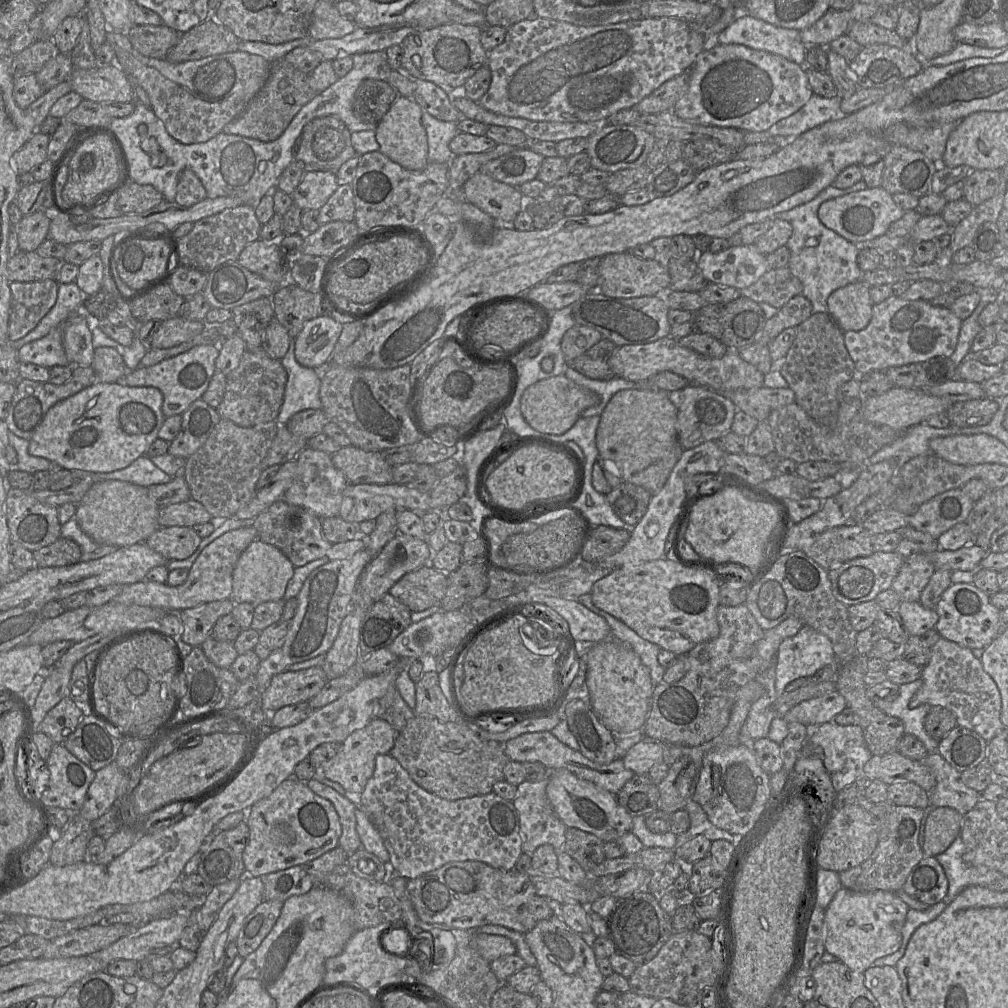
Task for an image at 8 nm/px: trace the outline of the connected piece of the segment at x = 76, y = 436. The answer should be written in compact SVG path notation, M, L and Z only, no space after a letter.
M97 381L80 392L52 406L29 439L29 454L50 460L62 469L106 473L129 466L144 455L158 438L165 416L162 412L163 395L154 387L132 387L119 383Z

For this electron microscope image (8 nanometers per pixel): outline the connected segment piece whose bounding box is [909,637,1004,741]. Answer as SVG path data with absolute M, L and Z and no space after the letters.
M941 637L932 647L931 658L923 667L921 679L923 685L912 697L911 709L923 704L943 706L955 714L959 726L975 731L986 741L991 741L1004 729L1000 691L972 649Z

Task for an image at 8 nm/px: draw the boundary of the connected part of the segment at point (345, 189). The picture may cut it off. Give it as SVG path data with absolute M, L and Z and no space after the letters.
M339 185L319 210L320 225L332 221L354 221L355 204L351 185Z

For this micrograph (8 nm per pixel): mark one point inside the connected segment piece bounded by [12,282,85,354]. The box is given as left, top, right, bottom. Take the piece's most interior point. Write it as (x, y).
(70, 299)

